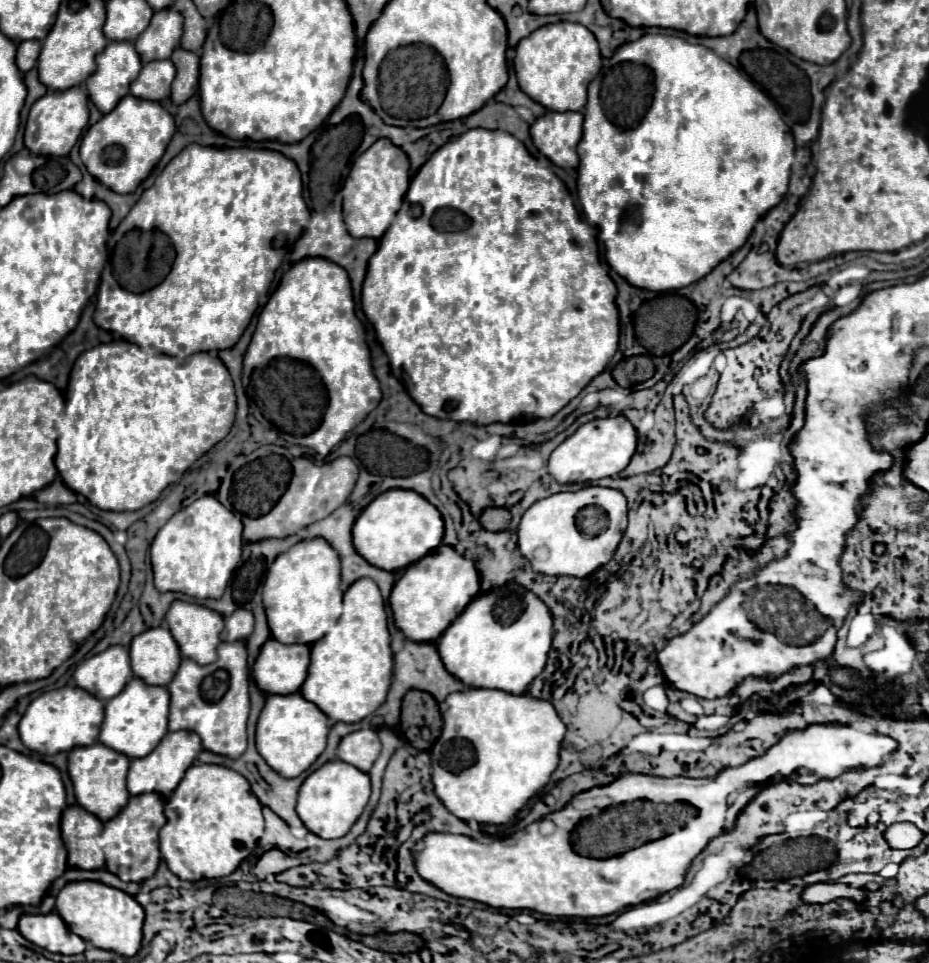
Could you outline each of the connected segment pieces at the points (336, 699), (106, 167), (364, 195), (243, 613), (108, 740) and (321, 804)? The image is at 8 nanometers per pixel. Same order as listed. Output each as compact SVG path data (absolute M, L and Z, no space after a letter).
M362 577L356 583L352 583L344 593L344 611L338 619L338 623L332 627L330 633L326 633L322 639L312 643L312 655L310 655L310 667L308 677L300 689L302 697L318 705L330 719L344 721L344 723L358 723L370 713L378 709L386 701L390 681L392 681L392 649L390 649L390 633L388 633L388 621L386 621L386 609L384 599L380 595L380 589L374 579Z
M126 95L110 113L102 115L102 119L86 131L80 143L80 157L90 175L100 183L116 193L132 193L160 161L174 131L174 117L158 101Z
M378 139L366 153L356 157L350 175L342 189L344 223L352 237L380 239L390 227L396 211L402 205L402 197L410 183L410 161L406 153L390 139Z
M240 607L224 621L226 621L226 627L220 635L222 641L246 641L254 631L254 617L252 617L252 611L248 609Z
M132 677L116 697L106 701L106 715L98 741L128 755L130 759L148 755L168 733L168 703L170 693L166 687L148 685L140 677Z
M340 759L328 761L322 767L318 767L314 773L310 773L298 791L298 805L296 813L300 815L302 823L308 827L308 831L318 833L320 837L334 839L348 833L348 829L354 825L354 821L362 815L366 803L370 797L370 777L368 773L356 769L350 763L344 763Z

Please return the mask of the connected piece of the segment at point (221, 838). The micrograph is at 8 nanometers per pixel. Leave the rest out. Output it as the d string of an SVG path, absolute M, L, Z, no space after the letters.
M194 761L178 783L178 787L166 799L164 815L166 823L160 829L160 853L170 865L170 871L184 881L200 881L230 875L240 865L240 861L254 851L260 835L264 833L262 805L254 797L250 783L238 771L224 765Z

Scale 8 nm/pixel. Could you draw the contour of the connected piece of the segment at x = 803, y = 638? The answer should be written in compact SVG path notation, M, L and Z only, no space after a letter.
M762 585L762 587L748 589L744 593L742 607L744 607L748 619L752 623L756 623L760 631L772 633L776 639L780 639L786 645L798 645L798 647L808 645L808 643L816 641L830 623L826 617L818 615L812 609L812 605L808 605L796 589L784 587L784 585Z

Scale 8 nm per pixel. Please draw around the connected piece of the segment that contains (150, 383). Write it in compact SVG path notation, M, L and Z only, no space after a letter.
M112 341L112 343L104 343L104 345L98 345L90 351L84 351L74 367L72 367L72 373L70 373L70 383L65 390L60 391L62 393L62 399L66 401L65 406L60 405L58 409L58 417L54 421L54 429L56 429L56 455L54 455L54 465L56 457L56 476L60 473L60 477L64 479L64 483L76 491L76 493L82 493L92 505L96 505L98 509L106 509L106 511L136 511L136 509L142 509L144 505L152 503L158 499L160 491L166 489L170 483L178 481L182 477L182 473L198 459L202 457L210 447L214 447L220 439L224 439L234 423L234 413L236 413L236 395L234 395L234 383L230 379L230 373L228 369L224 367L224 363L212 355L212 353L206 353L206 351L200 351L200 353L194 353L186 359L180 359L180 357L168 357L168 355L154 355L154 353L148 353L144 349L140 349L138 345L130 343L130 341Z

